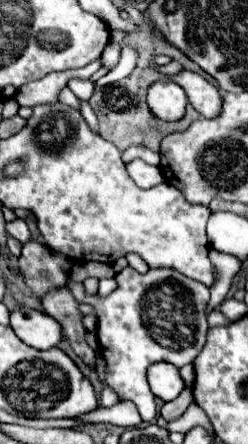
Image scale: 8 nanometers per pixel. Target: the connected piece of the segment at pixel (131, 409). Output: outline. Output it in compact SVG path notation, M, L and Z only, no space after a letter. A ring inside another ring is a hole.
M117 402L111 408L97 408L95 412L89 412L87 416L79 416L79 420L85 422L107 422L123 428L135 428L141 424L141 416L131 402Z

